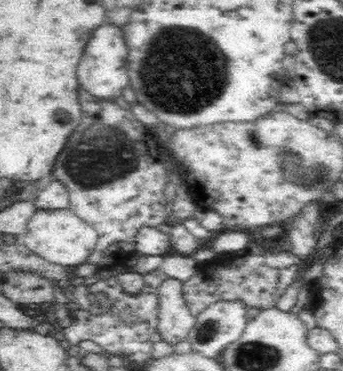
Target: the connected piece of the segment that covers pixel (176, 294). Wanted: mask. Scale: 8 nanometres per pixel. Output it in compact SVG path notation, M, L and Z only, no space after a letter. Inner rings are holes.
M165 277L157 294L158 327L155 332L161 337L161 343L168 344L170 348L186 342L191 328L196 324L196 316L188 309L183 282Z

